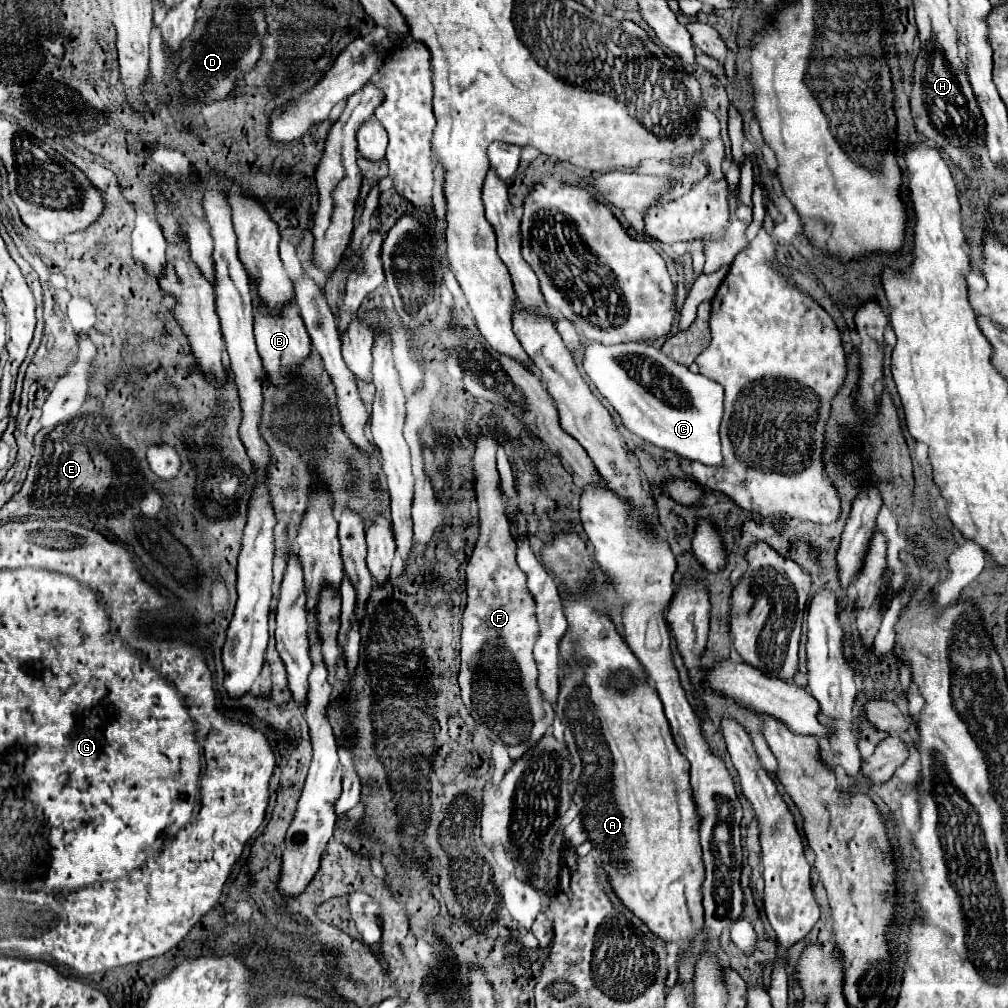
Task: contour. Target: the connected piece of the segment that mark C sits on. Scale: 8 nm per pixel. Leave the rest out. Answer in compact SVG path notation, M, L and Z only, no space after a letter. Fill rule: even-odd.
M602 342L588 344L584 350L584 370L588 378L594 382L594 386L600 390L600 394L614 406L614 410L620 414L624 426L640 436L642 440L670 450L682 458L688 458L692 462L702 462L706 466L722 466L722 446L720 446L720 424L724 416L724 394L722 386L712 382L710 378L702 374L694 374L688 370L688 366L674 362L668 358L660 348L644 346L638 342L620 342L606 346ZM640 360L652 360L660 364L672 378L678 378L688 398L688 408L674 408L668 402L656 398L648 388L644 388L638 382L638 362Z

